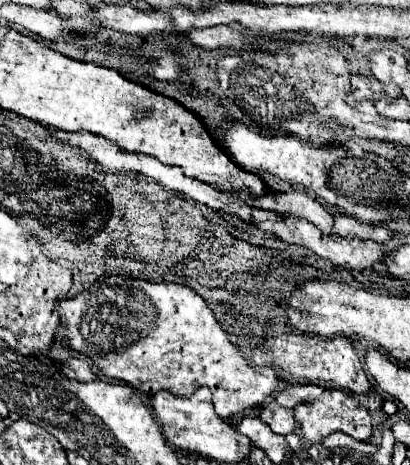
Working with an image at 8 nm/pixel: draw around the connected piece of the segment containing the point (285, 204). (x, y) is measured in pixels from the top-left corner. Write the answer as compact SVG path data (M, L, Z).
M272 191L268 195L262 195L262 199L250 199L244 193L238 195L238 197L242 201L246 201L248 205L258 207L258 209L304 217L306 221L314 223L322 231L334 233L334 215L320 201L316 201L314 197L308 197L306 193L300 193L300 191L278 193L278 191Z

